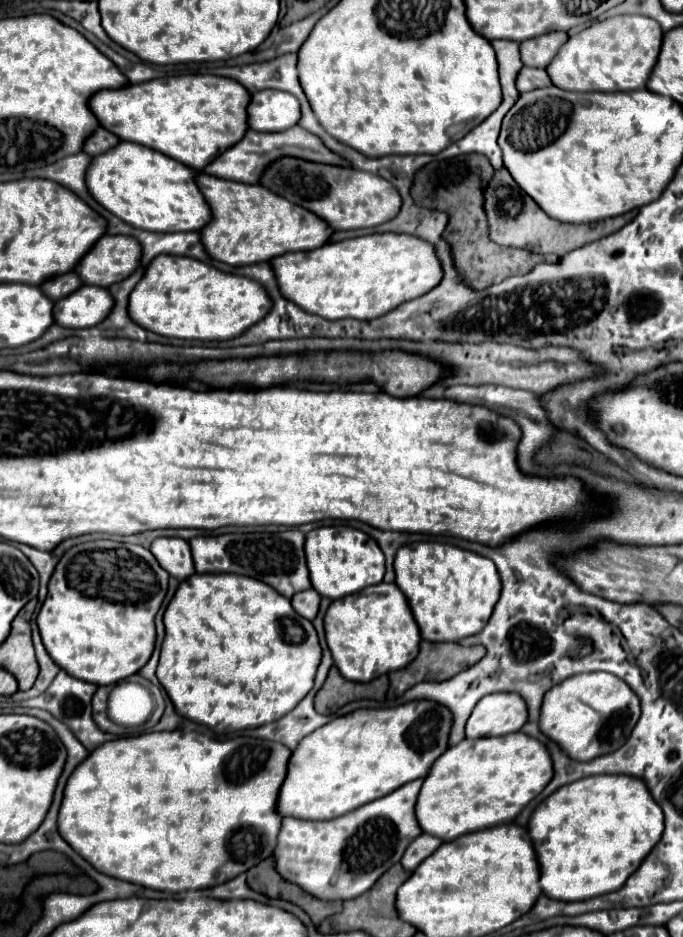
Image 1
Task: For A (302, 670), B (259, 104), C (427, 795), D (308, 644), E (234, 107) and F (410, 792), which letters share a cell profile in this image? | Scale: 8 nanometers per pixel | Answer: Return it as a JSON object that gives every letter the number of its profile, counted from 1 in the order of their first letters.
{"A":1,"B":2,"C":3,"D":1,"E":4,"F":5}

